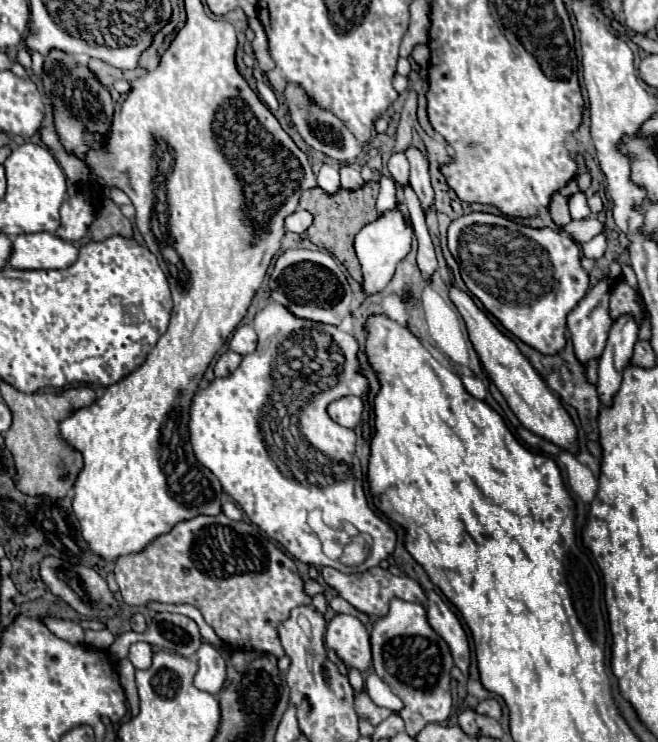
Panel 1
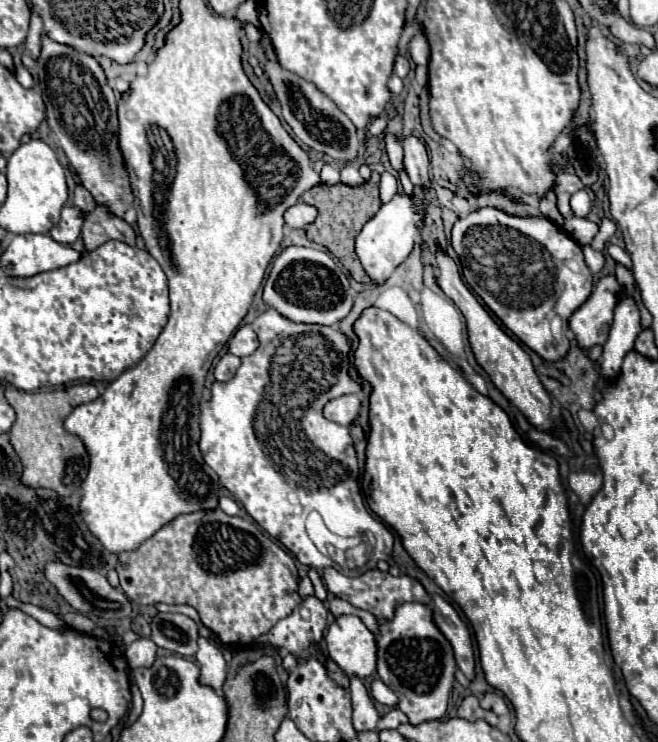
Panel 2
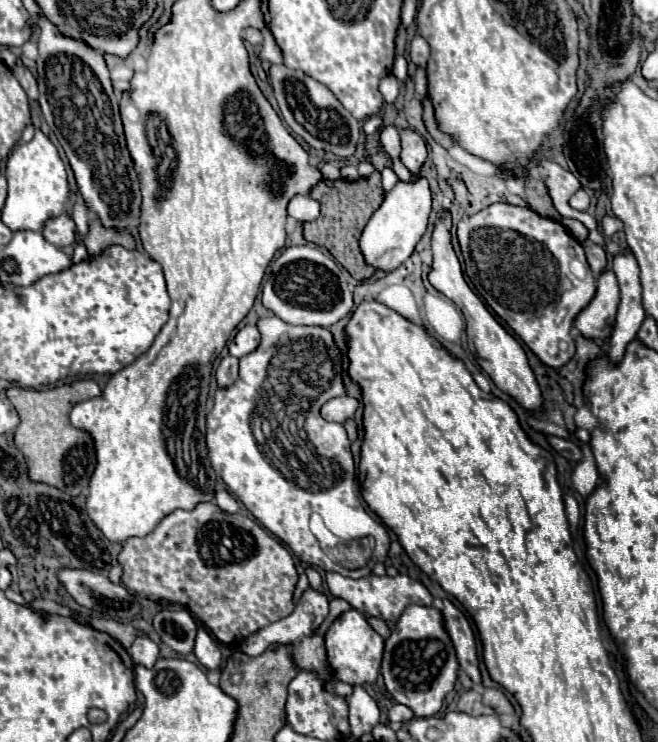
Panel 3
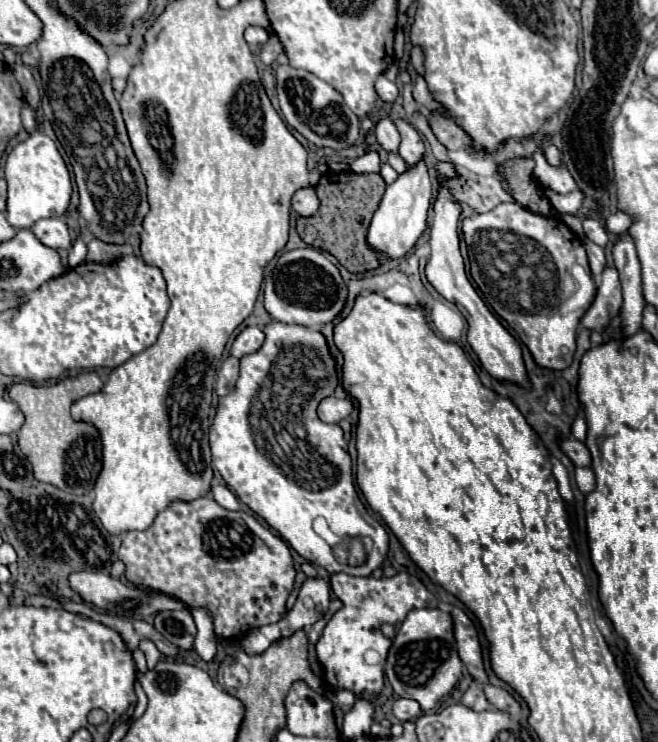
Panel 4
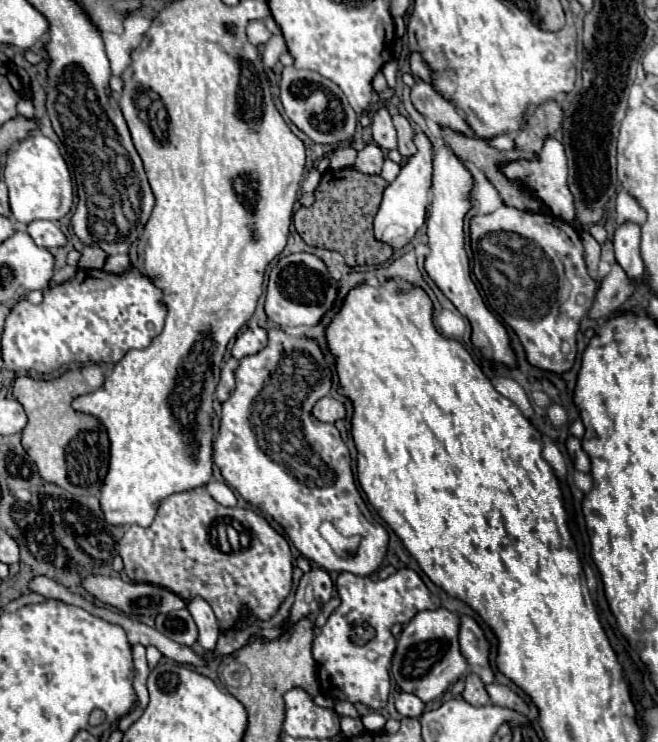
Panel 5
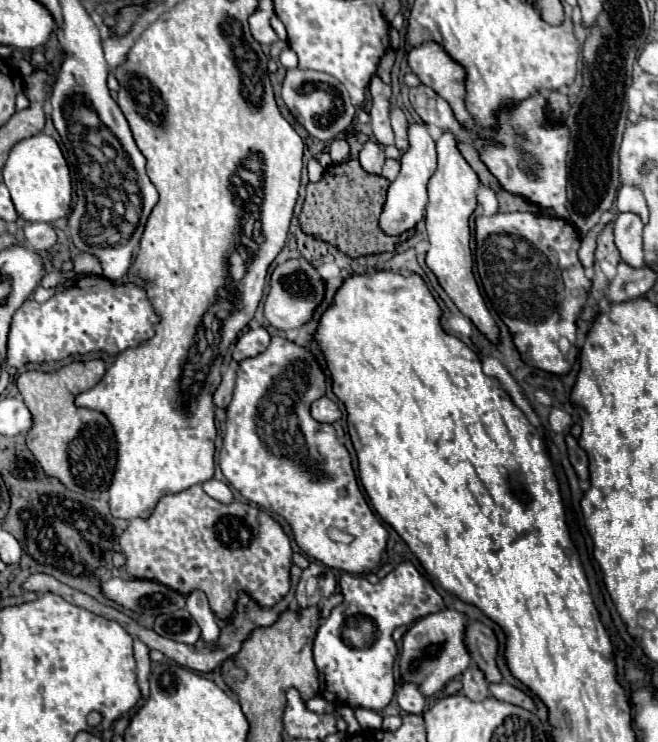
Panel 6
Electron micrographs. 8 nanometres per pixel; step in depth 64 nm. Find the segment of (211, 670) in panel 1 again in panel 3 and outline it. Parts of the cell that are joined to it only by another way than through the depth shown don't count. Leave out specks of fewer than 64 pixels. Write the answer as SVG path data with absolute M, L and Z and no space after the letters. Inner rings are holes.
M200 626L198 636L196 636L194 654L196 654L198 662L200 662L206 670L220 670L220 664L222 664L222 652L218 650L216 640L214 640L202 626Z

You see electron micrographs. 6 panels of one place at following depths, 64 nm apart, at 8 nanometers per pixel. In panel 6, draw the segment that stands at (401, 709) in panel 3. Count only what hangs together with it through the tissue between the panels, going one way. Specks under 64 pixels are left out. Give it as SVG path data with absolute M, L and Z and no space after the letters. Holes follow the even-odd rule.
M402 684L402 688L398 690L396 700L398 700L398 706L408 714L422 714L424 702L426 702L418 686L406 686L406 684Z

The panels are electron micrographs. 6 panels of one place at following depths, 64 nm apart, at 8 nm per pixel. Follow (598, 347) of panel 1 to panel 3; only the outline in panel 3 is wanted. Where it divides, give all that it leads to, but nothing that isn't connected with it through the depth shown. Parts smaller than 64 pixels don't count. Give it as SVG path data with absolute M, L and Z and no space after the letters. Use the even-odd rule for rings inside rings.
M612 270L602 272L592 302L574 318L574 326L588 340L596 338L604 340L612 332L618 302L620 302L620 290L616 274Z

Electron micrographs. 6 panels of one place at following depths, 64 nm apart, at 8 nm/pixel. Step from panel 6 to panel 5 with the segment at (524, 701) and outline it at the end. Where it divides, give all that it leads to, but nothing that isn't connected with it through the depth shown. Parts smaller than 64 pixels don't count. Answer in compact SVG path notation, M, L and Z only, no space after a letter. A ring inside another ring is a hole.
M488 684L488 686L486 686L486 692L488 692L492 704L496 704L496 706L504 706L504 708L516 710L516 712L520 712L520 714L526 714L526 712L528 712L526 702L524 702L516 692L512 692L512 690L506 688L506 686Z

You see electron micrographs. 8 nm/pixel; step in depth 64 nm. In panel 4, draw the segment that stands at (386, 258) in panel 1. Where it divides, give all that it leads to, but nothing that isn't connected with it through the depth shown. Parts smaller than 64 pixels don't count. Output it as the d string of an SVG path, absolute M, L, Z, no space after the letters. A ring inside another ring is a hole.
M422 160L416 166L410 166L404 174L398 176L394 184L386 188L380 208L374 212L374 218L366 234L368 246L384 254L388 260L398 260L398 258L408 256L412 246L418 242L420 234L426 230L426 218L428 218L430 204L432 204L432 184L430 184L428 168Z

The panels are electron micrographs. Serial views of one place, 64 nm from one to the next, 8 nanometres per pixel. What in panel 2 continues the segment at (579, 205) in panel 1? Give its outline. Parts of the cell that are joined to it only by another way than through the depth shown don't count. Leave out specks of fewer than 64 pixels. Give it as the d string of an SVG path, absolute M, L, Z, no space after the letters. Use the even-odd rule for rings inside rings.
M578 190L578 192L570 198L570 208L572 208L574 216L578 216L578 218L586 218L586 216L590 214L592 202L590 202L586 190Z

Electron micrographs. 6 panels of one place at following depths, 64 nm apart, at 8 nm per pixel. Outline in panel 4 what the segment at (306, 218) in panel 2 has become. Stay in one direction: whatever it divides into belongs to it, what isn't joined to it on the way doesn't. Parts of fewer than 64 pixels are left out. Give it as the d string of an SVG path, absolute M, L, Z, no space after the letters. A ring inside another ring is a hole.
M306 188L306 190L298 190L294 196L292 196L292 210L298 214L298 216L314 216L318 212L318 206L320 206L320 200L316 198L316 192L314 188Z

